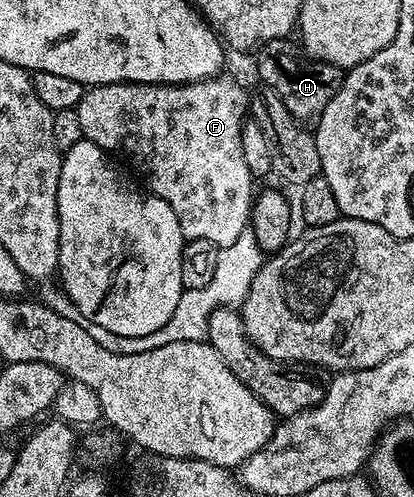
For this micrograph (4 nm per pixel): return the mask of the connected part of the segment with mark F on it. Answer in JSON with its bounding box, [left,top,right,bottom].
[75,78,253,248]

